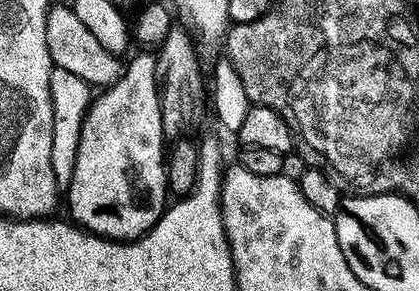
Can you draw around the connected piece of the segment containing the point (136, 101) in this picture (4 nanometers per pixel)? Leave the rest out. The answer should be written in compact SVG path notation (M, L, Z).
M148 50L139 51L131 62L125 65L123 75L113 86L105 87L101 91L102 94L93 99L90 103L90 109L86 111L86 119L82 122L82 132L80 144L78 145L78 155L76 156L76 164L74 171L68 183L70 189L70 214L77 225L83 230L88 230L92 234L98 234L101 238L113 238L115 240L137 240L143 234L148 233L151 228L157 224L168 205L168 187L166 185L166 158L164 157L164 148L162 152L162 142L164 143L164 135L162 133L162 95L160 93L160 80L157 76L157 57Z

